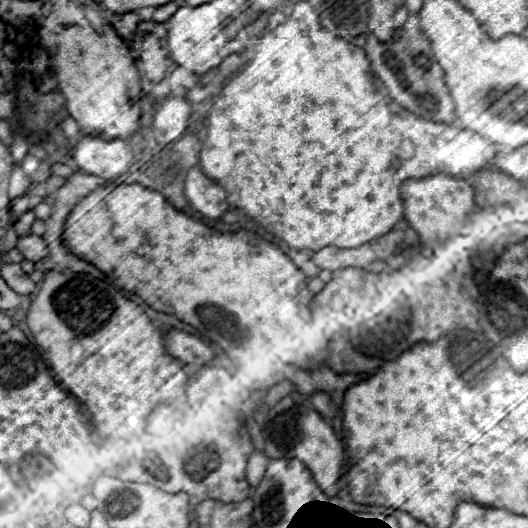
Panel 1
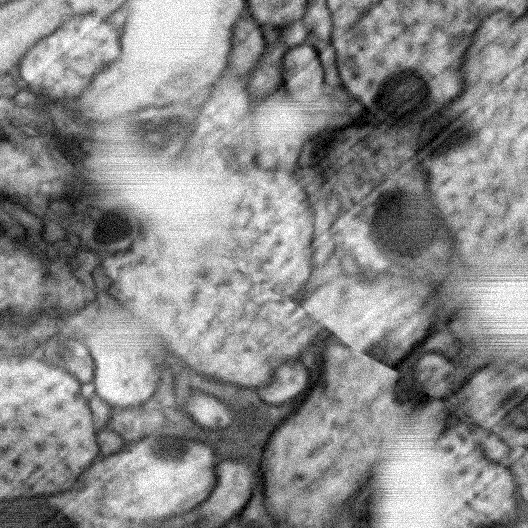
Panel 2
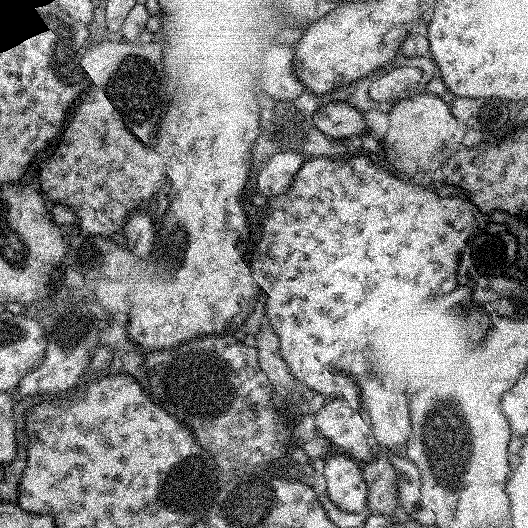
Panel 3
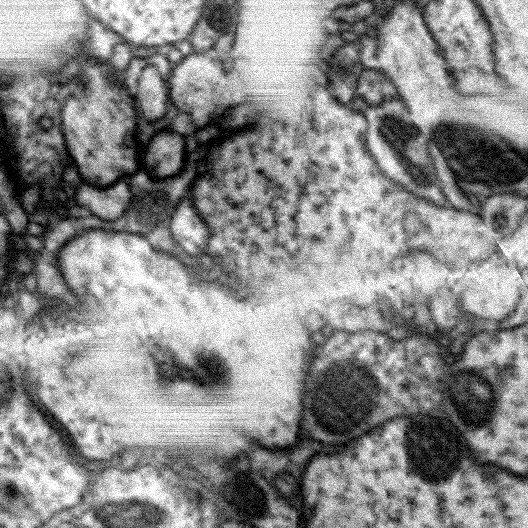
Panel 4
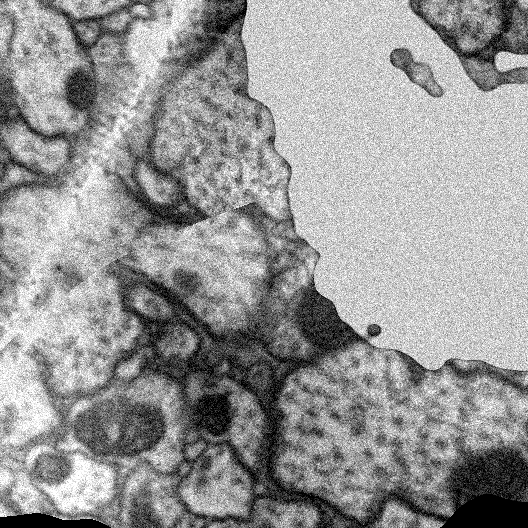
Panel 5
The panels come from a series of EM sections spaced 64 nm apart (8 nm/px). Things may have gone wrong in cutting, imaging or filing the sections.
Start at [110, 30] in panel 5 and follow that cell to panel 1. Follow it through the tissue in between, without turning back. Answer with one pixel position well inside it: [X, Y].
[163, 15]

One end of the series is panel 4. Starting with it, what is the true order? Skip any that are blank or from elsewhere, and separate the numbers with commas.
4, 3, 1, 2, 5

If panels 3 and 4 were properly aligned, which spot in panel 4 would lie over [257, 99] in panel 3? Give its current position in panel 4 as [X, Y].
[113, 225]

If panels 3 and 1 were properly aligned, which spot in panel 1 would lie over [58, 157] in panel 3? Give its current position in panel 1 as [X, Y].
[100, 408]

